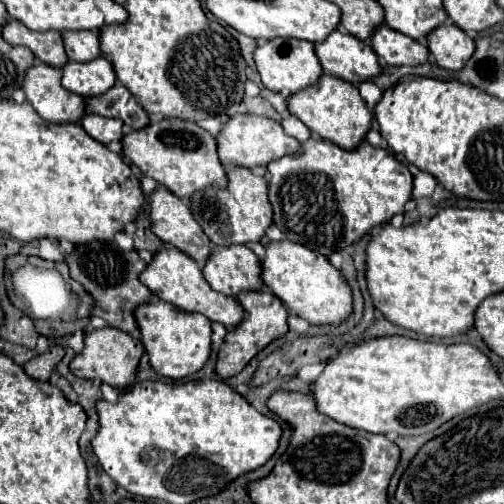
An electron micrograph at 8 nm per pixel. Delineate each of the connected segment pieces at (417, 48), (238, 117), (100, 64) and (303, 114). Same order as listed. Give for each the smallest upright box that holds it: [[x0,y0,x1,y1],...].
[[371,24,427,66],[217,114,299,166],[61,56,115,98],[287,74,373,150]]

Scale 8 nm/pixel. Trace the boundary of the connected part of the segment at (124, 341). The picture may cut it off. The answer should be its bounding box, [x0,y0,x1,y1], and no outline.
[69,326,143,390]

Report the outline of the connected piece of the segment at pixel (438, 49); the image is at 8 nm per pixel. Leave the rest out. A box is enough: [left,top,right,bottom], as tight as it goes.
[427,22,475,70]

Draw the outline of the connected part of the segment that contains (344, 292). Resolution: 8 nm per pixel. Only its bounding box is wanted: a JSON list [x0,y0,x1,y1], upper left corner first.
[263,240,351,324]

